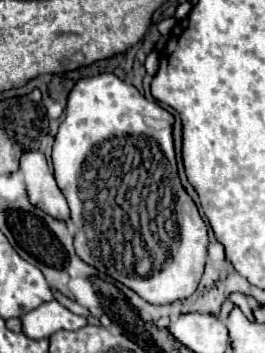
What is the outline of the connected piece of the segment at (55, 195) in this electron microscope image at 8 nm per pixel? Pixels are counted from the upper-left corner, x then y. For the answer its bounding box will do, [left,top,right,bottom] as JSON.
[21,152,69,220]

